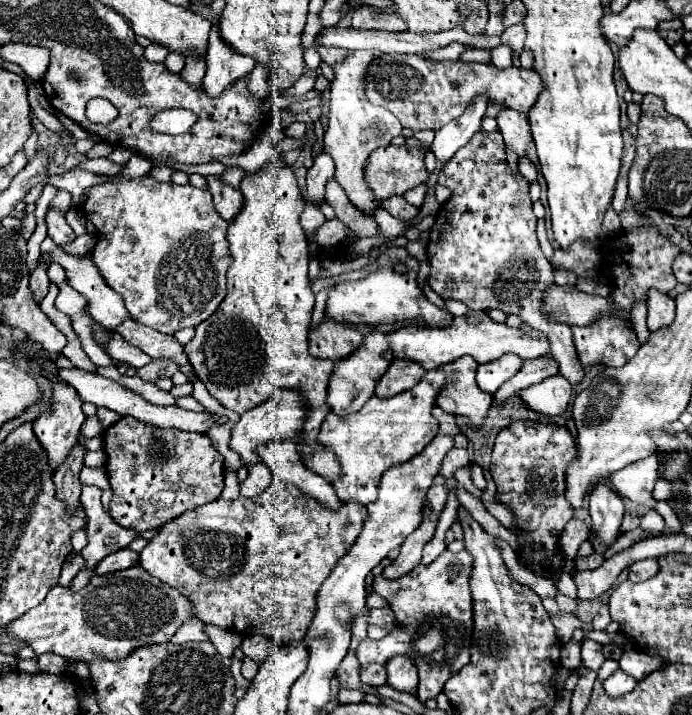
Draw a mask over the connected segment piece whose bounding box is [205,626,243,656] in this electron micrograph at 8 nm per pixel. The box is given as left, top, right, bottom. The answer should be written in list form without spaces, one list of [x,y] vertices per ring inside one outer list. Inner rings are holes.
[[[205,626],[205,632],[209,636],[209,640],[215,644],[215,648],[219,650],[219,654],[223,656],[231,656],[233,650],[241,644],[241,636],[223,628],[215,628],[215,626]]]

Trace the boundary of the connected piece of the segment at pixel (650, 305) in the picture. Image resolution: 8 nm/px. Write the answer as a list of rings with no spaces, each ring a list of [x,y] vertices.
[[[649,290],[649,298],[647,298],[647,326],[651,332],[657,332],[657,328],[669,326],[673,316],[675,316],[675,302],[673,298],[669,298],[667,294],[659,292],[659,290]]]

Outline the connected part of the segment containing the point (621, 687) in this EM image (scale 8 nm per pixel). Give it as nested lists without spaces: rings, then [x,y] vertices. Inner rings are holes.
[[[617,670],[615,674],[611,674],[603,682],[603,686],[605,686],[605,690],[607,690],[607,694],[611,698],[617,698],[617,696],[623,696],[623,694],[631,692],[635,688],[635,684],[637,684],[637,680],[633,676],[629,676],[629,674],[625,674],[623,670]]]

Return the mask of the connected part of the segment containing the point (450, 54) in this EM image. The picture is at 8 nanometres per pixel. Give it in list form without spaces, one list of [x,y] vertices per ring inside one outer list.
[[[453,42],[449,44],[447,48],[441,48],[441,50],[433,50],[433,52],[427,52],[427,54],[421,54],[429,60],[459,60],[459,56],[465,52],[465,44],[459,44],[459,42]]]

